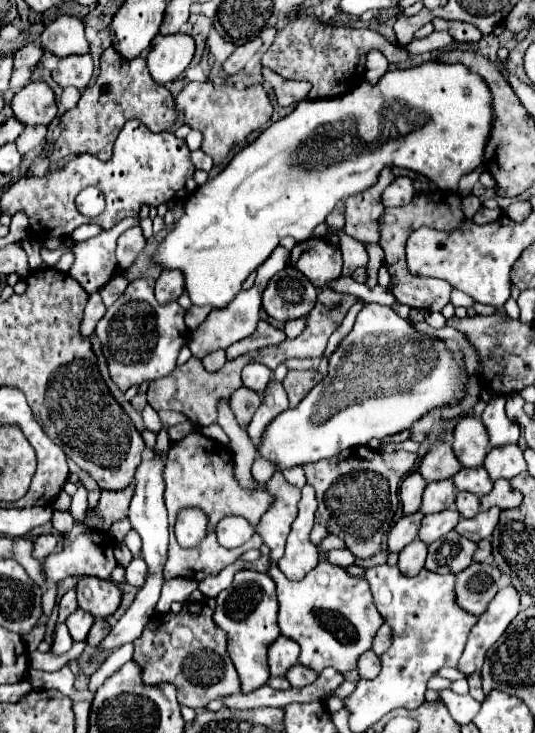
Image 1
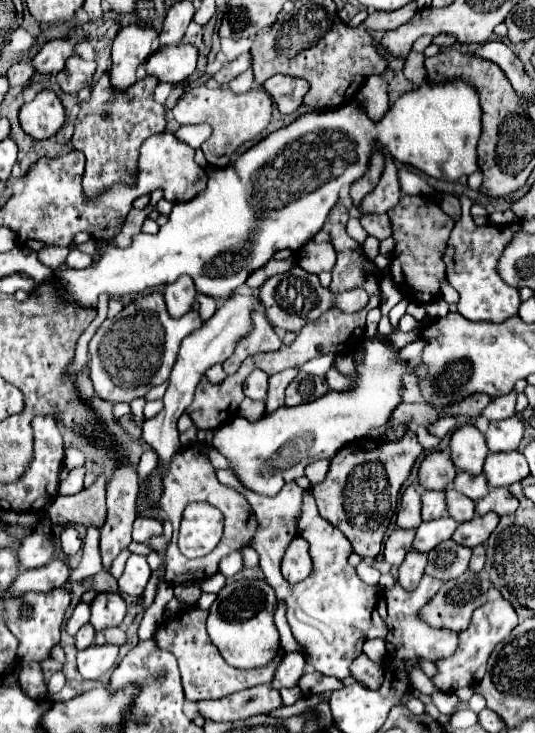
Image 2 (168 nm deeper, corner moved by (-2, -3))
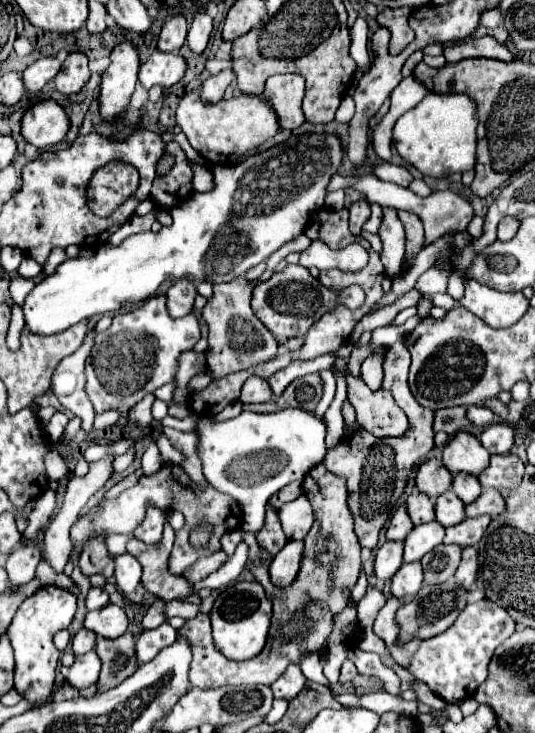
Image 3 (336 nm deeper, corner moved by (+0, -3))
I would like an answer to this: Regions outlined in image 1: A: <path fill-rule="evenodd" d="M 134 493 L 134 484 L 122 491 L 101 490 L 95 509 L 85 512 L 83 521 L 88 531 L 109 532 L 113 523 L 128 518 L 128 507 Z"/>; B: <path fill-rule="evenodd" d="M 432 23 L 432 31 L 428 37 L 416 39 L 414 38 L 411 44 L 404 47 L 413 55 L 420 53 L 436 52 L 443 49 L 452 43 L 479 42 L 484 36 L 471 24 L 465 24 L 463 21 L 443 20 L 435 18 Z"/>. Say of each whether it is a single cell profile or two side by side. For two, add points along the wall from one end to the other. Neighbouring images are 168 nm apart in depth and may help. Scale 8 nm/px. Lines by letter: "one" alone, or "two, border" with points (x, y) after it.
A: one
B: two, border (433, 29), (444, 30), (456, 42)

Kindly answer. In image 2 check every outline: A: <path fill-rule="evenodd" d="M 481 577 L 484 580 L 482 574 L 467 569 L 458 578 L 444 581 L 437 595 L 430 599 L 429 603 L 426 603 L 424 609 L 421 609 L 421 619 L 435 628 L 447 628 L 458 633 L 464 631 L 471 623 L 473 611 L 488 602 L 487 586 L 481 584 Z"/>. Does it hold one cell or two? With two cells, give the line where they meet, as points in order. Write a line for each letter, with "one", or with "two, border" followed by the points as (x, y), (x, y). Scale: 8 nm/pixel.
A: one

